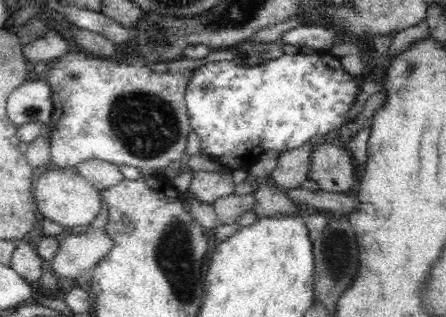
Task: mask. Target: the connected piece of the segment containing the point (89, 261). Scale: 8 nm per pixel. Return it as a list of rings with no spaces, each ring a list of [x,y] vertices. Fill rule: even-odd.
[[[90,227],[90,230],[86,234],[74,235],[67,233],[59,238],[56,253],[52,256],[52,273],[57,279],[76,279],[80,277],[82,271],[88,271],[92,269],[103,255],[108,253],[111,248],[111,241],[104,234],[104,227],[101,229],[94,229]]]

